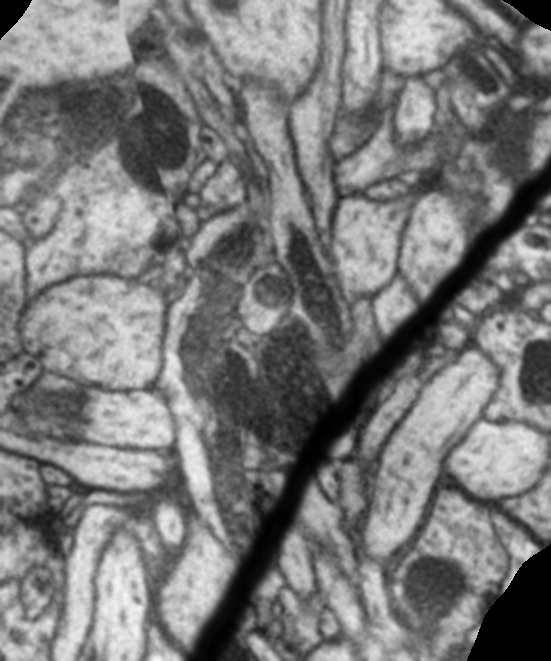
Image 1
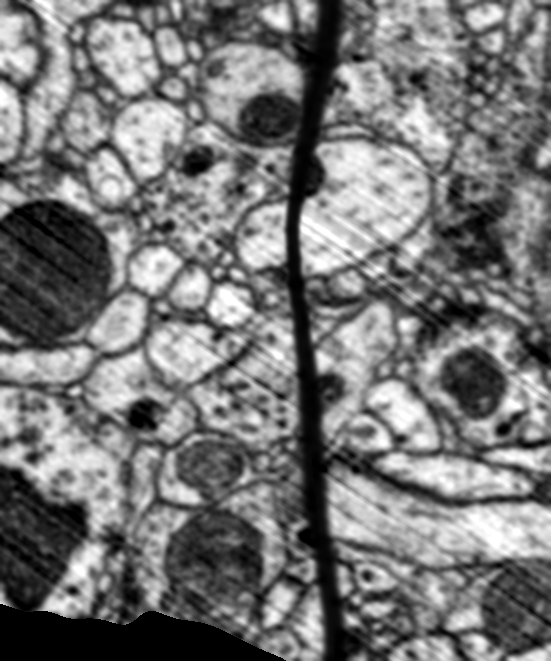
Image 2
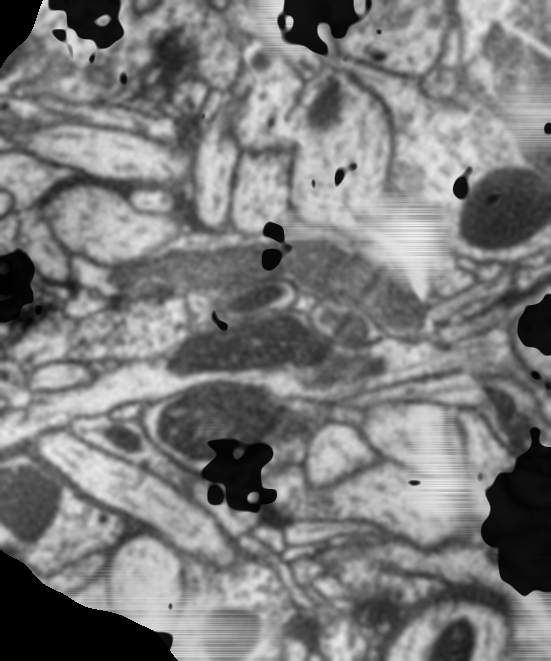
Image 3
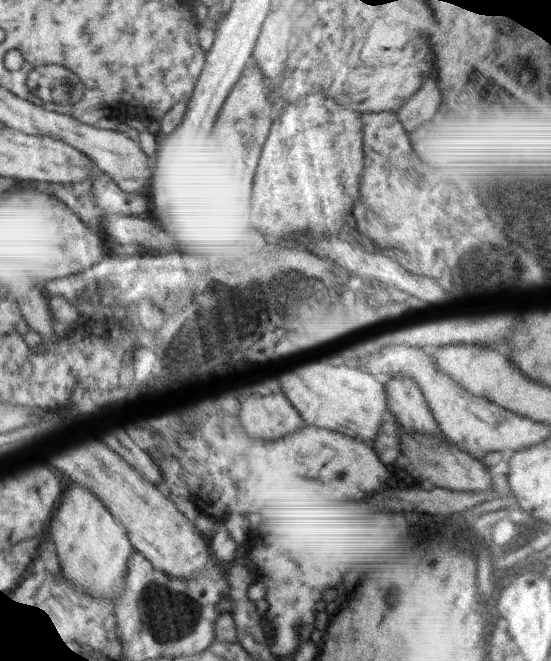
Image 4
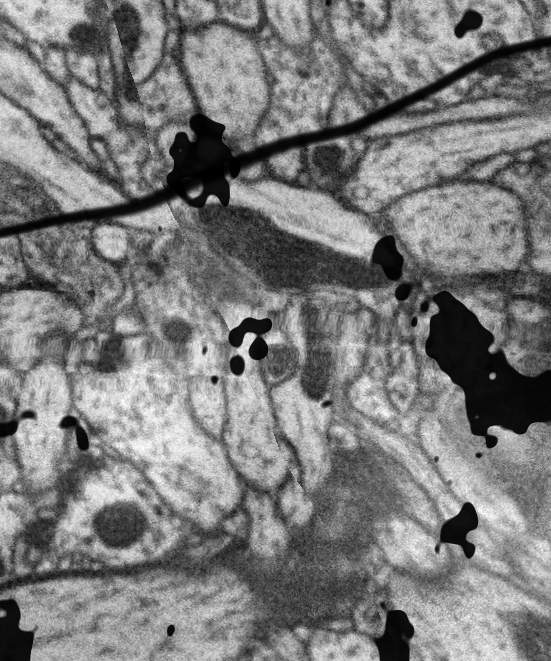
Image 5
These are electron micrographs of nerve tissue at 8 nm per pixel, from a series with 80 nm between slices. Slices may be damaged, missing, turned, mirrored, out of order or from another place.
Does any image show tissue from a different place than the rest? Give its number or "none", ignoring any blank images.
2

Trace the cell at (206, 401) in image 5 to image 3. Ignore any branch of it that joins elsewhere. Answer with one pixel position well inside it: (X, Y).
(337, 449)

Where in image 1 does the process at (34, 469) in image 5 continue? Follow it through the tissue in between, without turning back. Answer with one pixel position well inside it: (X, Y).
(409, 464)

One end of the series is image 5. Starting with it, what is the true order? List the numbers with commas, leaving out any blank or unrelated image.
5, 4, 1, 3

